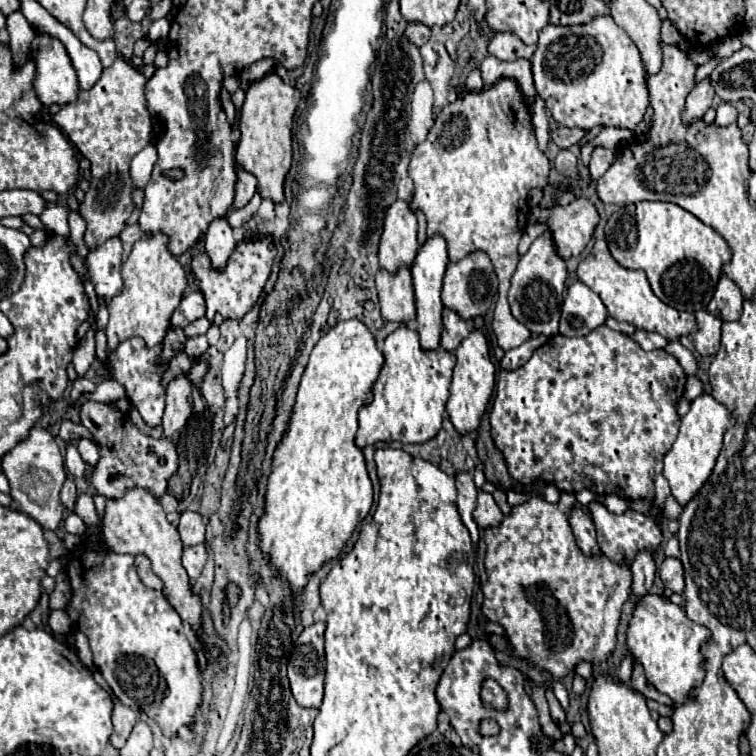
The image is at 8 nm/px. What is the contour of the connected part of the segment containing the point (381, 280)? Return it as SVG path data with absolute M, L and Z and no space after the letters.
M401 267L395 275L381 269L375 277L381 317L387 321L415 321L415 295L411 287L411 271Z

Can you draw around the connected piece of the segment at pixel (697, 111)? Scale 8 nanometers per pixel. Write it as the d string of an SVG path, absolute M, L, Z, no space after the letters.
M705 79L699 85L695 85L693 91L687 95L685 109L683 109L683 123L691 125L691 123L699 121L711 107L711 101L713 101L713 87Z

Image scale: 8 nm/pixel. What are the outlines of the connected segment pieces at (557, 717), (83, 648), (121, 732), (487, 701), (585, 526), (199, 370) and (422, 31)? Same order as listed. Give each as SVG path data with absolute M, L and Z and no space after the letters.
M547 691L547 701L549 701L549 707L551 707L551 717L557 725L565 723L565 711L561 707L561 703L557 701L557 697L553 695L553 691Z
M79 630L75 634L75 650L77 650L77 655L83 659L85 665L91 663L91 651L89 651L87 639L85 639L85 635Z
M115 703L113 709L113 735L111 735L111 745L115 749L121 749L133 729L133 725L137 723L137 715L123 703Z
M487 679L481 687L481 699L485 707L491 709L507 709L507 693L503 691L503 687L499 683L495 683L493 679Z
M575 507L571 511L569 523L571 523L573 535L577 539L579 549L583 551L583 555L587 555L587 557L601 555L601 547L599 547L597 535L595 535L595 525L593 525L591 517L585 511L581 511L581 507Z
M197 357L197 363L191 367L191 371L187 373L187 377L189 377L189 381L191 381L195 387L199 387L205 371L207 371L207 363L203 361L203 357Z
M411 23L407 27L405 35L407 35L407 39L411 39L411 43L415 43L417 47L421 47L431 37L431 29L427 25L421 25L421 23Z

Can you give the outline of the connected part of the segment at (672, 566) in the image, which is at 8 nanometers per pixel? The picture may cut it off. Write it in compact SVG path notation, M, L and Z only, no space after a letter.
M667 557L659 567L659 577L665 583L665 587L669 587L673 593L679 593L679 595L683 593L685 581L683 581L683 565L679 559Z

